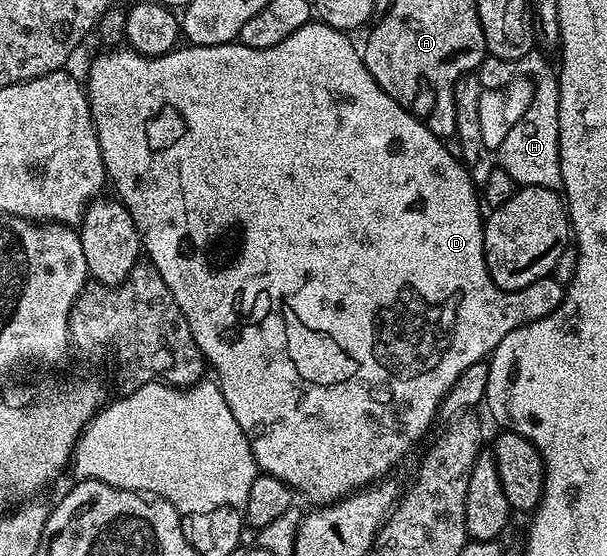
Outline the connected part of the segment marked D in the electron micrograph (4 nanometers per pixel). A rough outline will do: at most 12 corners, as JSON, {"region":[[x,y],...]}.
{"region":[[318,19],[87,69],[266,476],[380,479],[563,302]]}

